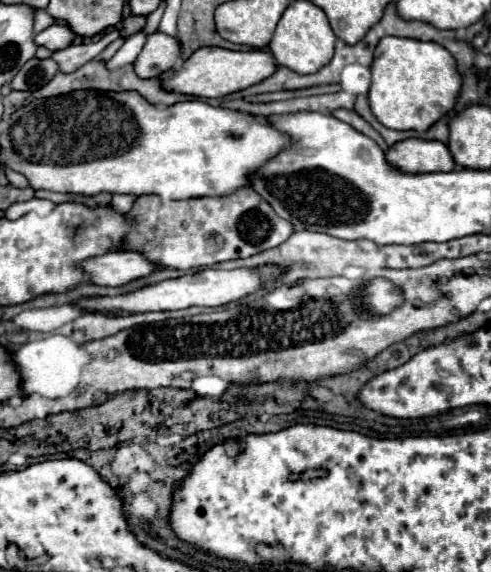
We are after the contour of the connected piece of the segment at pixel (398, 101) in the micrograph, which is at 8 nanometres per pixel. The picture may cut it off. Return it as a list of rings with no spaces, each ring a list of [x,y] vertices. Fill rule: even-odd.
[[[383,37],[383,41],[379,41],[371,75],[367,95],[371,111],[385,127],[397,131],[427,131],[455,107],[463,85],[457,61],[447,49],[437,43],[411,41],[405,37]]]

